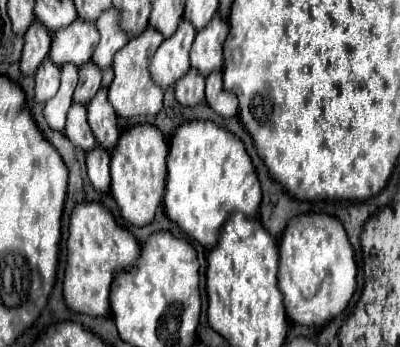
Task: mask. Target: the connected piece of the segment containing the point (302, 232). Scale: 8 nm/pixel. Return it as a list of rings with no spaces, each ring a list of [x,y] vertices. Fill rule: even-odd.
[[[304,214],[288,222],[280,240],[278,284],[284,294],[284,308],[292,322],[324,326],[344,312],[356,290],[354,250],[342,222],[328,214]]]

